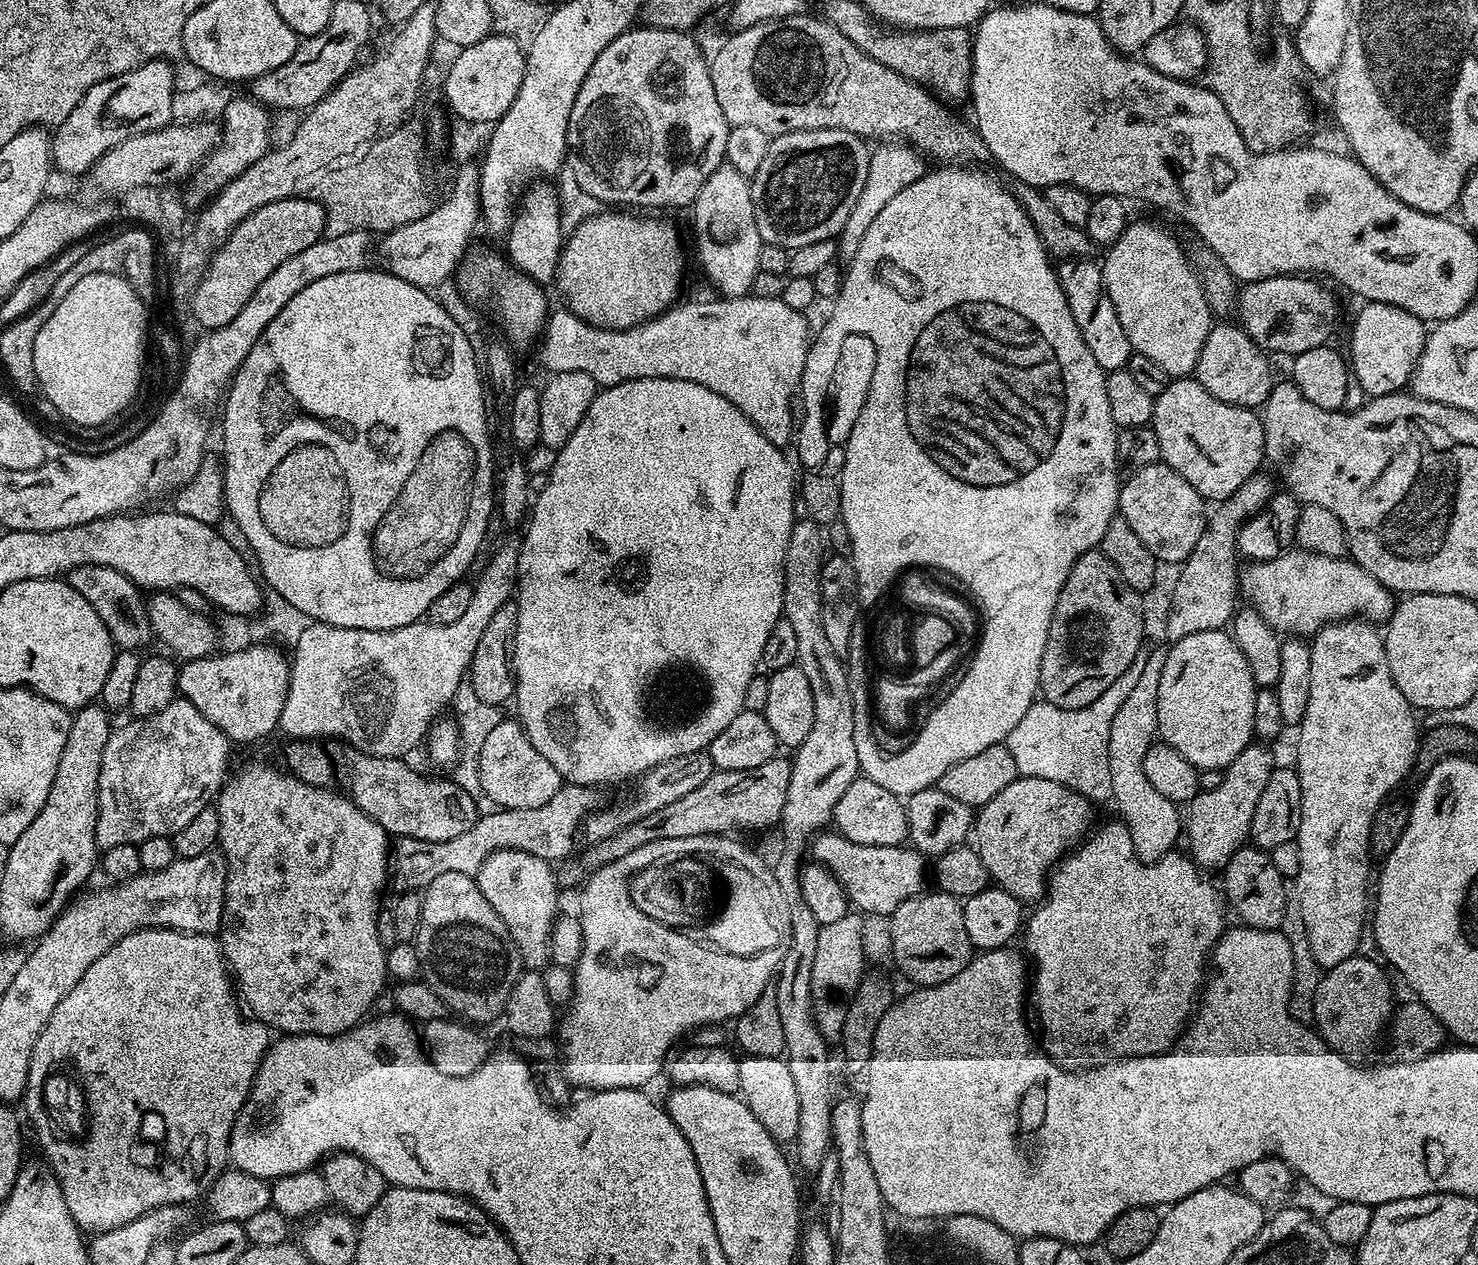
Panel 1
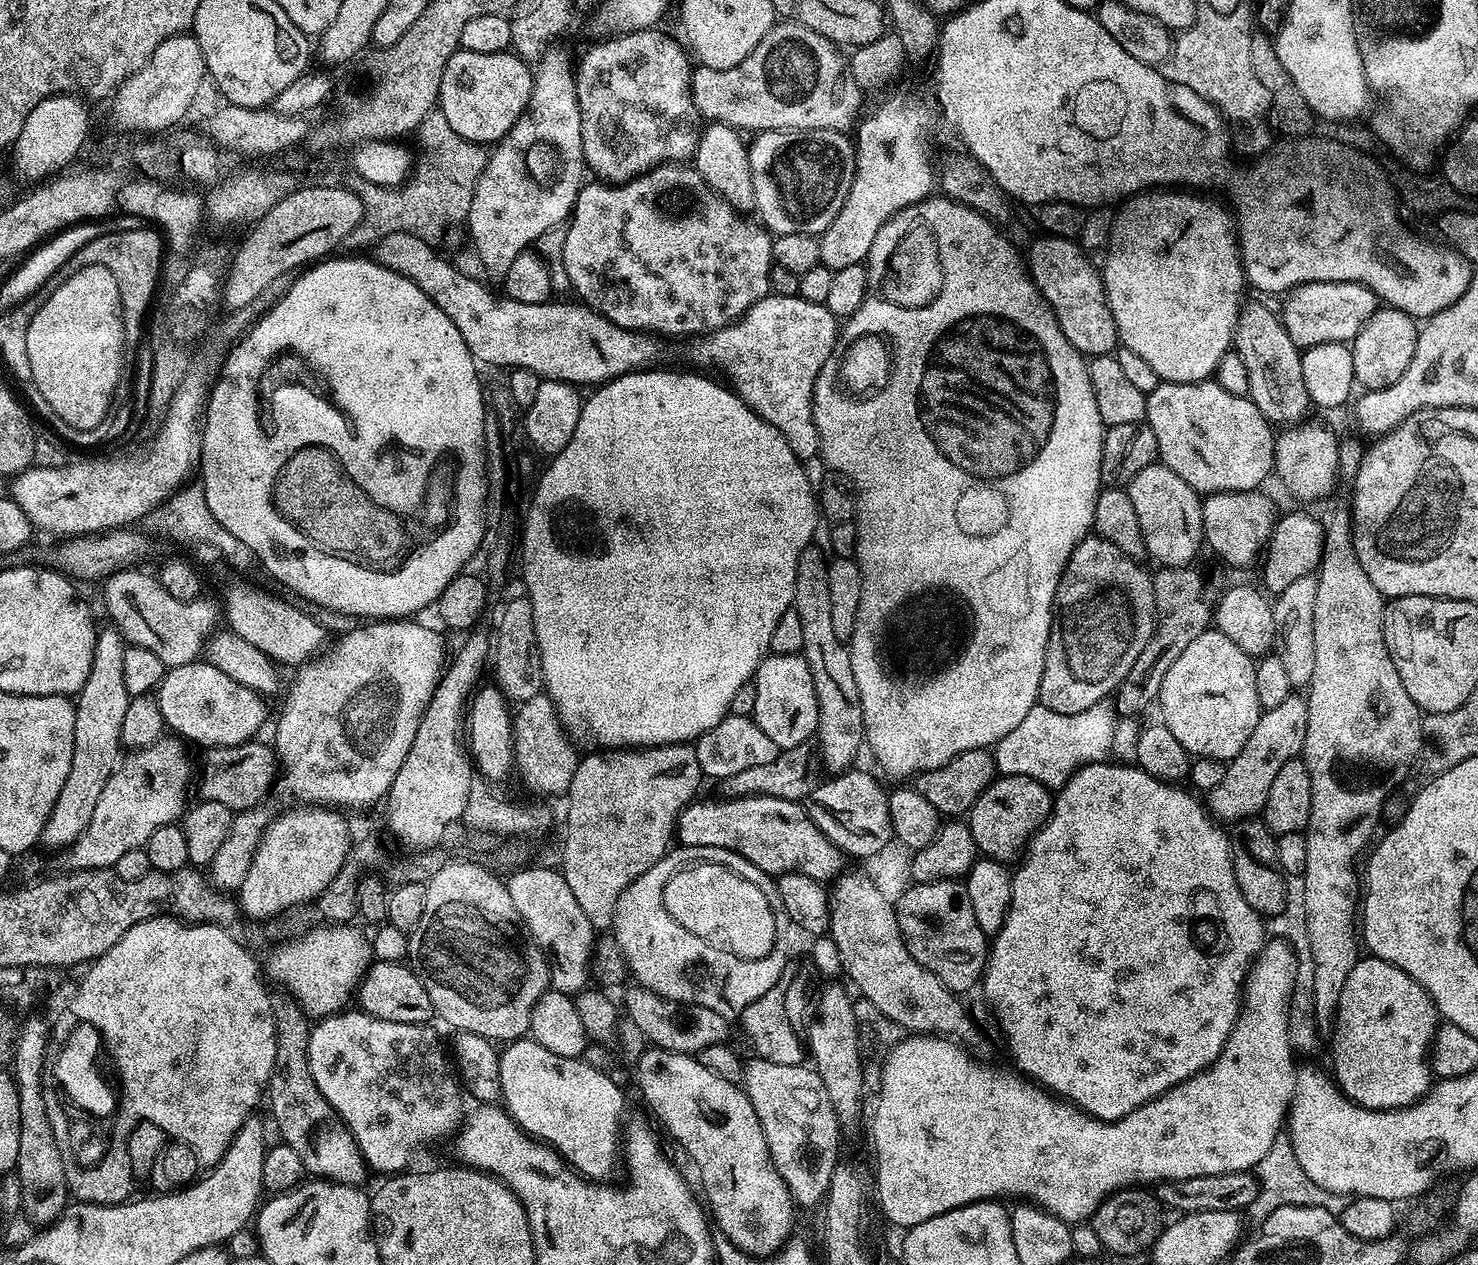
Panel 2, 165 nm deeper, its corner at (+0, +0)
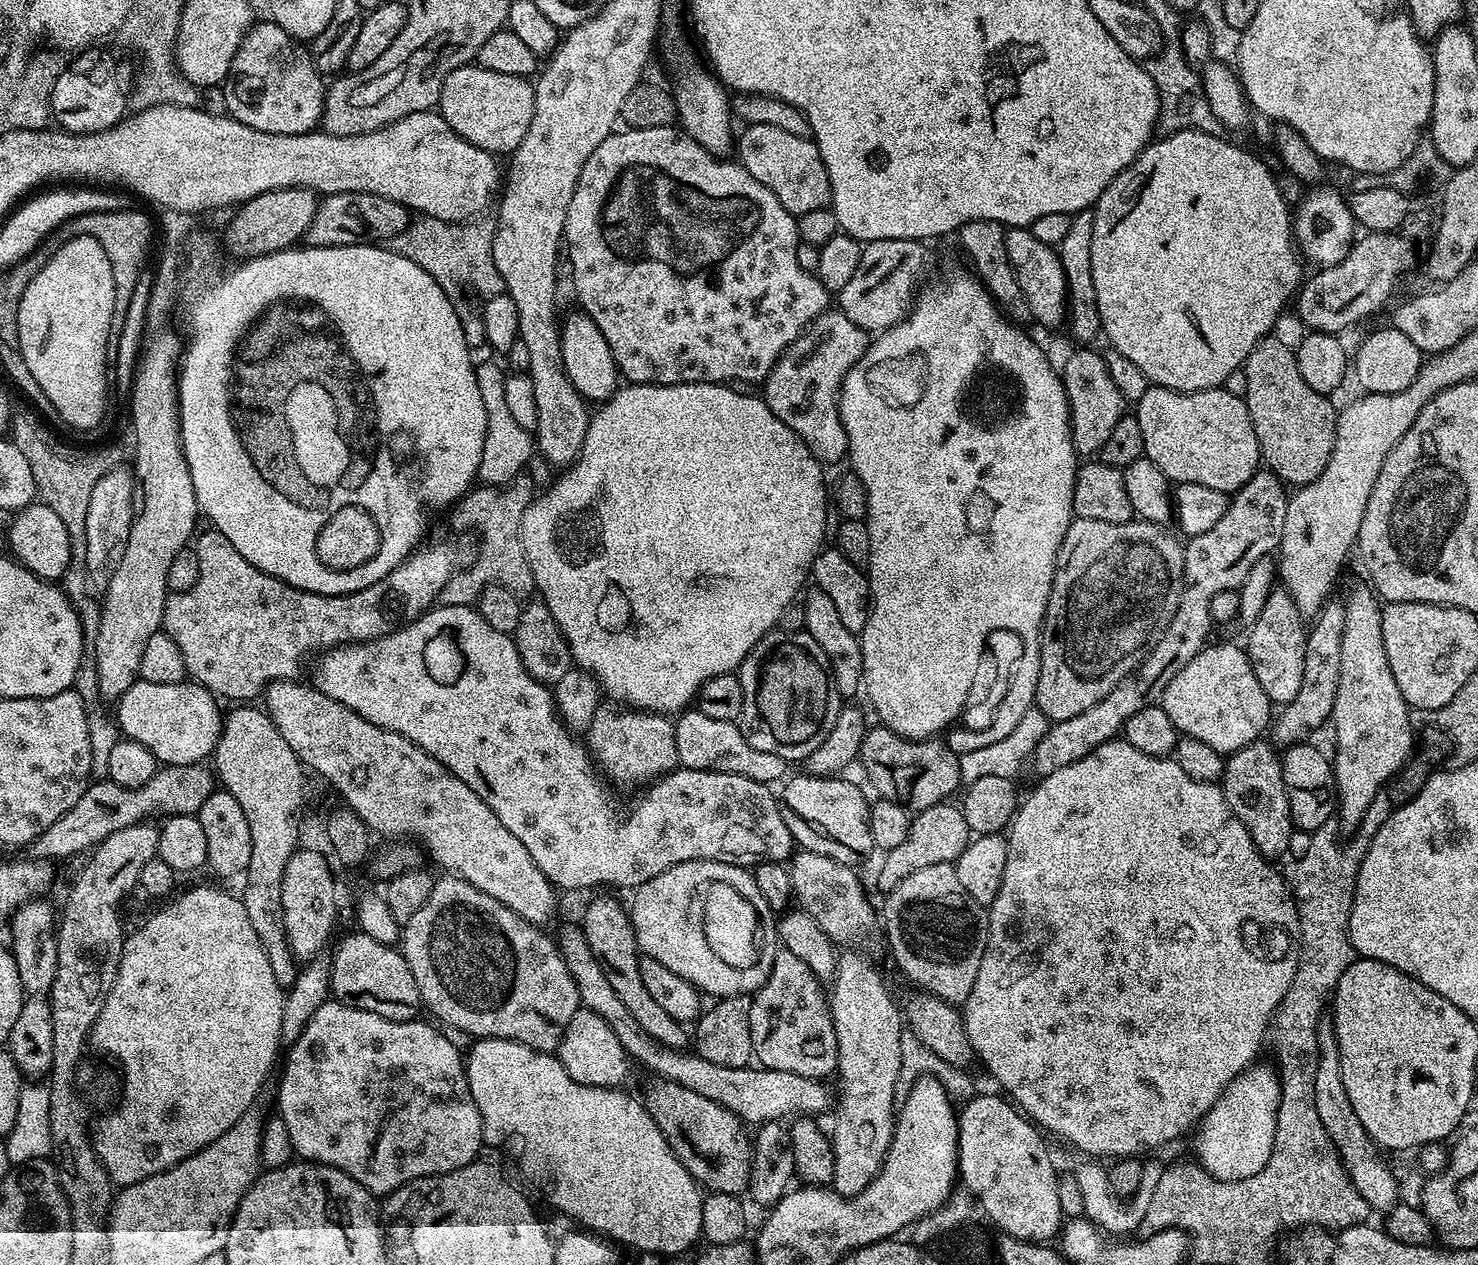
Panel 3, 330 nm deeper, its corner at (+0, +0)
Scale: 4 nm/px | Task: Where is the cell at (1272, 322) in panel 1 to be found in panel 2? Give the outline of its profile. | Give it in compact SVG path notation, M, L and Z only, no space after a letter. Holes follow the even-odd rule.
M1310 282L1293 288L1284 304L1282 319L1290 342L1303 350L1326 342L1348 344L1356 339L1370 317L1376 313L1376 293L1359 282Z

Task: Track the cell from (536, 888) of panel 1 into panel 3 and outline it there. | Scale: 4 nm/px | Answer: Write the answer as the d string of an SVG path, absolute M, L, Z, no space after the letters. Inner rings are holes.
M576 926L576 928L562 929L560 936L558 935L558 947L562 958L566 962L566 970L570 970L570 974L578 986L581 1005L589 1008L594 1014L601 1016L610 1026L610 1030L614 1030L614 1034L618 1034L618 1042L622 1042L622 1046L629 1057L635 1063L637 1060L642 1067L649 1068L653 1077L662 1080L673 1080L678 1082L678 1086L686 1086L686 1090L694 1090L694 1094L702 1094L702 1098L710 1098L710 1102L718 1102L723 1108L729 1108L735 1116L739 1116L748 1126L752 1126L752 1124L764 1126L767 1125L764 1124L767 1120L784 1120L787 1116L792 1116L791 1118L816 1118L819 1117L819 1112L824 1112L827 1108L829 1111L833 1107L834 1092L833 1089L831 1092L827 1088L827 1083L824 1080L811 1080L802 1074L790 1074L786 1070L770 1070L759 1066L746 1068L717 1066L715 1062L706 1062L706 1058L697 1056L695 1051L671 1048L654 1038L650 1038L650 1034L646 1034L646 1030L642 1030L642 1026L638 1026L638 1018L634 1018L634 1014L630 1014L630 1010L626 1010L626 1006L622 1006L618 994L614 994L614 986L610 986L610 982L606 982L606 974L602 970L598 958L594 958L590 946L586 942L583 927Z

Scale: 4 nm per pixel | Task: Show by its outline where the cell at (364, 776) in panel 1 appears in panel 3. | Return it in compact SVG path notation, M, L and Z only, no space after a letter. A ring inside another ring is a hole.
M203 763L170 764L157 770L154 778L150 778L150 782L146 782L141 788L123 788L107 778L101 779L101 784L89 783L82 798L78 798L78 802L74 802L74 806L70 806L70 810L66 810L66 814L62 814L62 818L58 818L58 822L54 822L46 830L42 830L42 834L38 834L38 838L34 838L34 842L27 845L27 855L33 860L51 860L53 862L68 860L71 856L78 855L79 852L87 853L95 848L112 832L126 830L126 826L142 824L149 818L156 818L152 816L160 816L159 818L195 816L196 811L202 806L202 802L206 802L206 798L214 791L213 773L209 769L207 772L204 767Z

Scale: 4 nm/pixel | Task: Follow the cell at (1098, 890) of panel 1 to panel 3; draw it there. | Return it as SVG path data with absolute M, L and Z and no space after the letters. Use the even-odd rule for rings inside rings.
M1117 738L1098 746L1086 758L1078 758L1078 762L1070 762L1070 766L1062 766L1062 770L1054 770L1054 774L1043 777L1040 784L1028 797L1023 797L1022 803L1017 807L1012 817L1010 827L1007 829L1008 853L1006 854L1006 874L1002 874L1002 890L998 890L998 898L987 909L988 913L988 945L982 954L982 966L978 966L978 978L974 978L974 990L970 990L968 1001L962 1005L964 1029L968 1040L972 1043L972 1051L977 1061L984 1063L984 1068L1005 1088L1003 1091L1014 1101L1017 1108L1035 1122L1045 1133L1053 1132L1064 1140L1069 1140L1080 1152L1085 1152L1088 1158L1132 1158L1136 1152L1151 1153L1151 1148L1160 1148L1179 1136L1193 1131L1204 1119L1205 1114L1218 1102L1220 1096L1228 1086L1247 1068L1252 1067L1260 1047L1264 1044L1264 1035L1269 1035L1270 1025L1276 1015L1276 1007L1286 998L1286 990L1294 982L1294 974L1298 970L1300 957L1300 919L1296 909L1296 900L1292 897L1292 889L1288 887L1287 879L1270 861L1254 846L1246 826L1238 822L1238 818L1230 810L1224 797L1224 789L1220 784L1210 782L1194 782L1194 778L1187 776L1182 766L1178 766L1175 758L1166 756L1151 756L1142 754L1142 750L1134 750L1130 742Z

